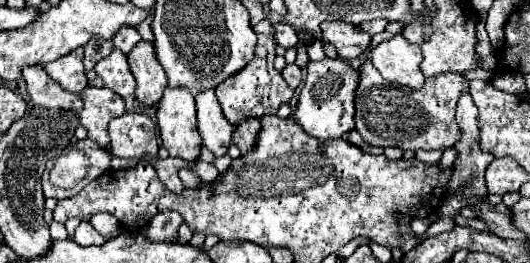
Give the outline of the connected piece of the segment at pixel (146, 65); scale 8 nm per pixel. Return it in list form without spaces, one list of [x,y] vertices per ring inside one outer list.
[[[142,40],[140,46],[128,54],[128,64],[136,80],[136,100],[144,106],[156,106],[168,86],[168,78],[154,54],[154,46]]]

